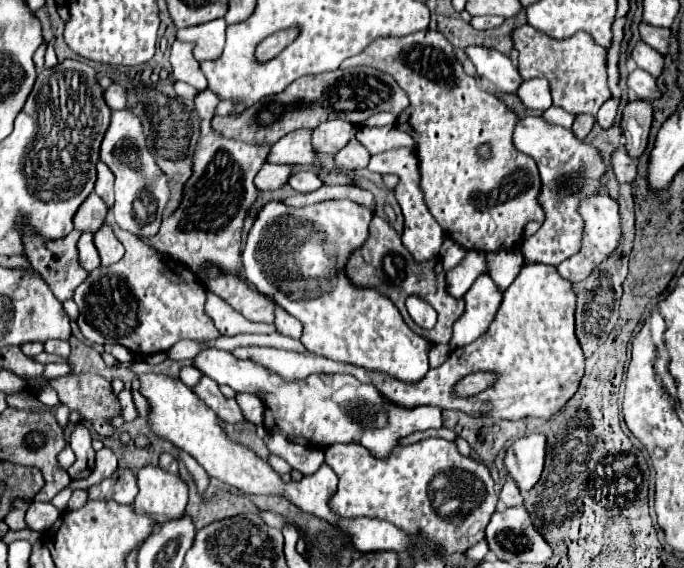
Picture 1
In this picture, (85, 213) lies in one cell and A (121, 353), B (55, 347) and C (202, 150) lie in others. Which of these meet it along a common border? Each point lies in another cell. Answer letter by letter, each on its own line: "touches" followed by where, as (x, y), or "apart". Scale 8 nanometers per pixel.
A: apart
B: apart
C: apart

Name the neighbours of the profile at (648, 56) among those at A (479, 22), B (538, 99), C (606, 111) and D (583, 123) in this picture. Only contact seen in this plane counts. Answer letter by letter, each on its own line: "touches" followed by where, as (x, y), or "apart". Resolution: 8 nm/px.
A: apart
B: apart
C: apart
D: apart

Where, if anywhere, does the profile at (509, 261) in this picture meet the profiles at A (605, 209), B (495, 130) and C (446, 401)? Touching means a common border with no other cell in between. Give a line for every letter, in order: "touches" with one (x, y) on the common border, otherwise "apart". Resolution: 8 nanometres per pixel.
A: apart
B: touches (501, 249)
C: touches (514, 280)

